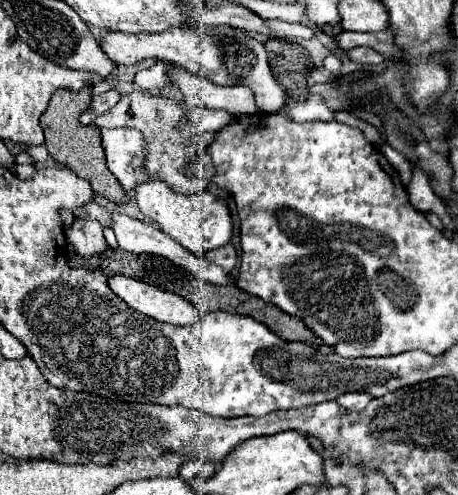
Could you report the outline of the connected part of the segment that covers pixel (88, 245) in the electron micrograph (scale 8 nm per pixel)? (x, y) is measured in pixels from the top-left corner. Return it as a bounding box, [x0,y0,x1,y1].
[67,218,109,258]

